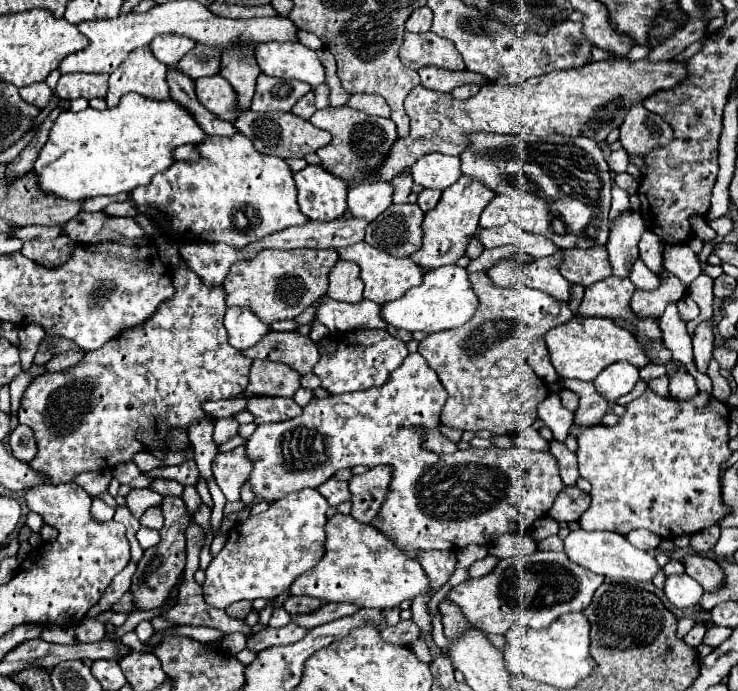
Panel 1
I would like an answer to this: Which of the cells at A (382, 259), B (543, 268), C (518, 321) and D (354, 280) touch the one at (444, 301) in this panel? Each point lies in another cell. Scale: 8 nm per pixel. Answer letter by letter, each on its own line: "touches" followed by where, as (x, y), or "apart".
A: touches (406, 292)
B: apart
C: touches (473, 313)
D: apart

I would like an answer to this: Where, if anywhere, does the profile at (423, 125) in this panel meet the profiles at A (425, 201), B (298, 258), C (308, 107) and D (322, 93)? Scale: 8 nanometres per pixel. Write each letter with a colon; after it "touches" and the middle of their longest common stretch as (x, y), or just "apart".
A: apart
B: apart
C: apart
D: apart

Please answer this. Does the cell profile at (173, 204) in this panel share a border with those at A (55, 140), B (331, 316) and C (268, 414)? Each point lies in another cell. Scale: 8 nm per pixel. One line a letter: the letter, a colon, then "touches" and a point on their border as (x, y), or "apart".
A: touches (153, 177)
B: apart
C: apart

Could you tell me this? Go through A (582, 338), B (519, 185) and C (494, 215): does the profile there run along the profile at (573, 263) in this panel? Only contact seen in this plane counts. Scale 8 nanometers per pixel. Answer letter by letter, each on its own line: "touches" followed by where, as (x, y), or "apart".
A: touches (579, 284)
B: touches (584, 247)
C: apart

